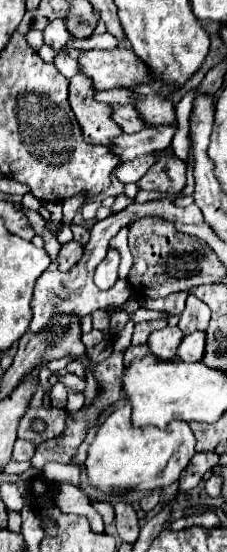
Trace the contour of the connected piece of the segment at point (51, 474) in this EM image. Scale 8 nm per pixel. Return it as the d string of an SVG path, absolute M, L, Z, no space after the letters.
M47 463L43 465L43 479L45 481L69 481L79 485L79 467L65 467L63 463Z

